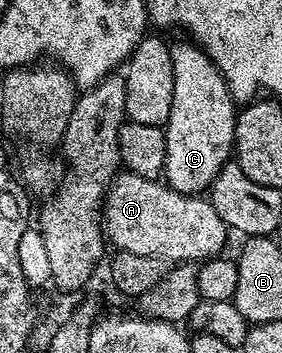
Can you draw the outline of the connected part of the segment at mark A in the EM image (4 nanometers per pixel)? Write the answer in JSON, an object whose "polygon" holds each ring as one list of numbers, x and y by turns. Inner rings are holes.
{"polygon":[[130,171,118,172,103,198,103,233,114,250,155,255,167,263,189,263,192,257,212,259,222,252,225,240,231,236,212,201,180,193,164,180]]}

